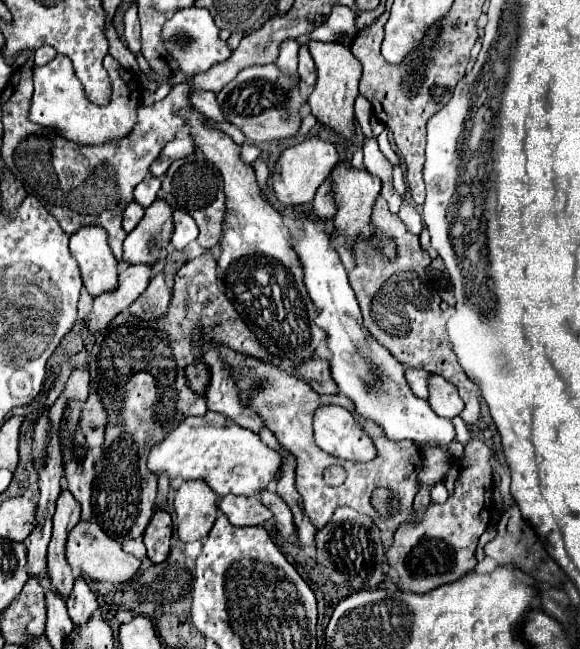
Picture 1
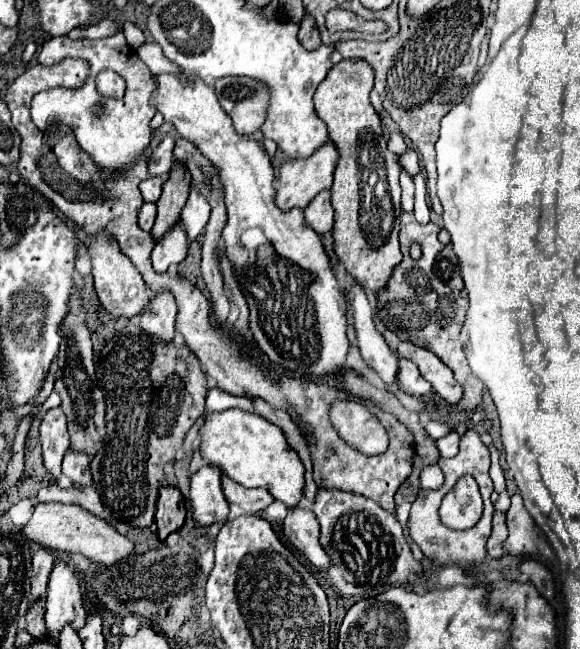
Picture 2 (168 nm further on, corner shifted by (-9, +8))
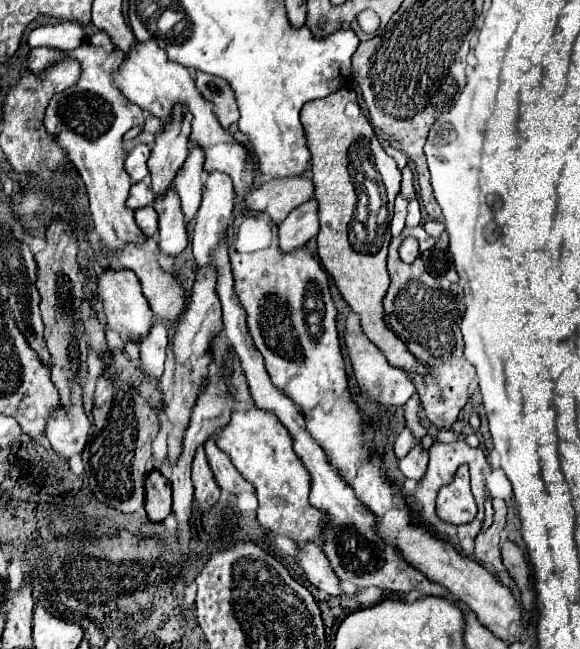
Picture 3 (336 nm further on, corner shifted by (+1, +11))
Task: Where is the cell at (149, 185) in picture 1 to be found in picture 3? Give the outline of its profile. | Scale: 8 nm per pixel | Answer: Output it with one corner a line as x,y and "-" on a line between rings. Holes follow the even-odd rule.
140,181
140,183
134,183
130,187
130,195
128,195
128,201
126,201
126,207
136,211
140,207
146,207
146,205
152,205
154,201
154,193

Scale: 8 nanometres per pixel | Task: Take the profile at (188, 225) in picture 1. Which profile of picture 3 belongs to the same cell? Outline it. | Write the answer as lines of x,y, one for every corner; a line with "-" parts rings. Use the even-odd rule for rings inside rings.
192,143
192,149
188,153
186,163
180,167
174,185
182,201
182,211
186,215
186,221
190,221
198,207
200,207
200,197
202,197
202,165
204,165
204,151
200,145

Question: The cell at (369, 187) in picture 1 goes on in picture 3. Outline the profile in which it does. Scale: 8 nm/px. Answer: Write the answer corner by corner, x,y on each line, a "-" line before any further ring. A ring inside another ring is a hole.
352,87
340,89
330,97
310,101
300,111
300,121
306,133
306,145
312,155
312,181
320,211
318,257
324,269
332,275
340,295
354,313
360,315
362,331
384,353
390,365
426,375
426,367
406,349
406,345
384,325
382,299
388,289
386,255
390,245
390,217
394,199
400,193
400,169
386,155
368,119
356,107
-
356,109
358,113
348,113
-
360,221
364,233
354,235
352,223

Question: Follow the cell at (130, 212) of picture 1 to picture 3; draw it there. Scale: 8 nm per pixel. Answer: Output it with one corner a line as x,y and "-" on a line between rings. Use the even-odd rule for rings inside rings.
152,205
136,211
136,223
146,237
154,237
158,233
158,215
154,213

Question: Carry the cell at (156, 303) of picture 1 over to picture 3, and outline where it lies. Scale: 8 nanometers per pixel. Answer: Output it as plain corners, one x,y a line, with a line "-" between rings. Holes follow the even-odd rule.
154,323
154,329
150,329
150,335
140,341
142,373
152,381
158,381
164,373
166,347
168,347
168,331
160,323

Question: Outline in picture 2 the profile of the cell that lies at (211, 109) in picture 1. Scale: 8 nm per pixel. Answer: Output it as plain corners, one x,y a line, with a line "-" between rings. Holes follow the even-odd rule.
146,42
144,46
140,46
136,50
138,58
150,68
150,72
154,76
162,74
162,72
176,72
176,74
182,74
182,70
178,68
178,64
174,64
170,58
164,58
164,52
162,48
158,48
158,44
154,42

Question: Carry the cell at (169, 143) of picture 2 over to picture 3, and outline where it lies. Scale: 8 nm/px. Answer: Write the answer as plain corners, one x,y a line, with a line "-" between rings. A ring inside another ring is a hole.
138,145
136,149
132,149
128,153
128,157
124,161
124,169
130,175
132,183
138,183
148,175
148,165
146,165
148,157
150,157
150,147
148,145

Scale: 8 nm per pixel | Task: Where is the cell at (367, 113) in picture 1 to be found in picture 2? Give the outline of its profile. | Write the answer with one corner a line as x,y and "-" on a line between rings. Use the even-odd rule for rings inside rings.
399,133
391,134
388,141
388,148
396,154
403,154
408,149
402,135

